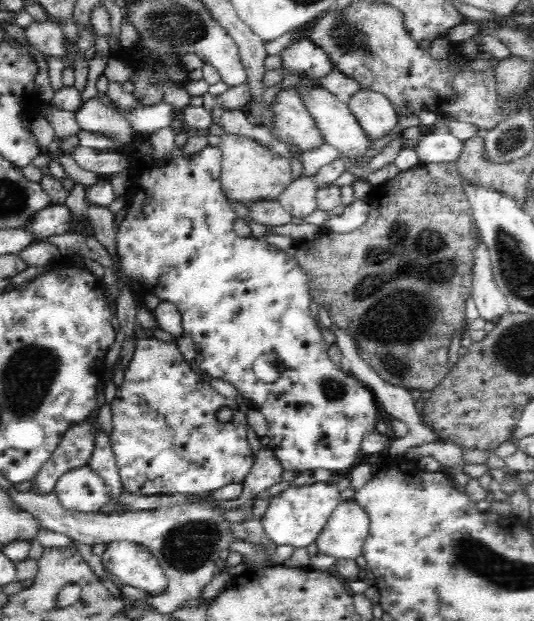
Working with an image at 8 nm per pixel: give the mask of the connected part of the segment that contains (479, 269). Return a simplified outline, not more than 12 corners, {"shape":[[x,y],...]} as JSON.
{"shape":[[486,244],[474,250],[472,297],[479,317],[512,312],[498,289]]}

